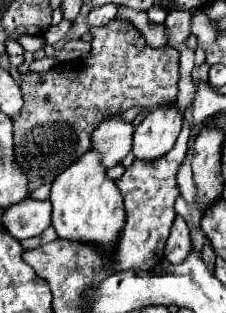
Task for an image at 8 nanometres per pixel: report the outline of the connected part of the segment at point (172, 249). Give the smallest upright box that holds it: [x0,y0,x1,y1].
[165,215,191,263]

